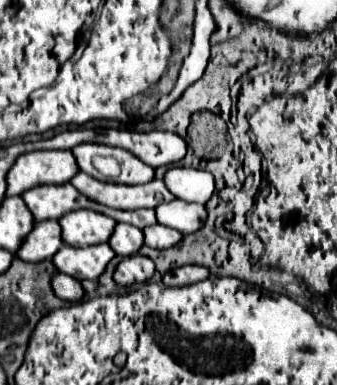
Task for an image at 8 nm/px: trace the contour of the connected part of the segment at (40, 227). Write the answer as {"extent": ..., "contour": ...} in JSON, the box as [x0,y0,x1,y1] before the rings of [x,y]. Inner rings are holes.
{"extent":[16,220,62,262],"contour":[[[56,220],[34,222],[30,236],[22,240],[22,248],[18,248],[16,256],[26,262],[42,262],[52,258],[62,246],[60,224]]]}

